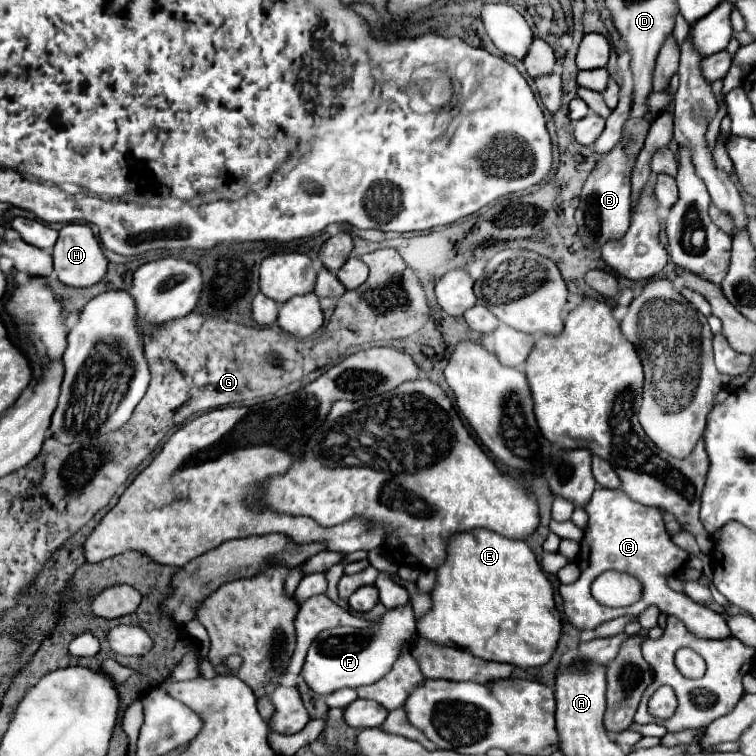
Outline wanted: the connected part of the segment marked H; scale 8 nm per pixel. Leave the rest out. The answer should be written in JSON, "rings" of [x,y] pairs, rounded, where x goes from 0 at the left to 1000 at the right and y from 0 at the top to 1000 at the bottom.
{"rings":[[[90,295],[79,303],[79,313],[69,329],[69,343],[71,343],[71,358],[77,369],[93,380],[127,377],[140,364],[143,356],[143,343],[138,340],[132,321],[127,319],[122,303],[111,295]]]}

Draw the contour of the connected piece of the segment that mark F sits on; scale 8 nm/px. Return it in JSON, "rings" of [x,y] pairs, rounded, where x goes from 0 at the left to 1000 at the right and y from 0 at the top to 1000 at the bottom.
{"rings":[[[542,798],[526,806],[511,808],[508,816],[500,819],[500,829],[468,832],[468,829],[442,829],[426,835],[413,853],[407,856],[399,896],[405,906],[421,919],[437,919],[452,909],[479,909],[492,906],[503,896],[516,888],[532,853],[545,853],[550,845],[550,821],[542,806]]]}

